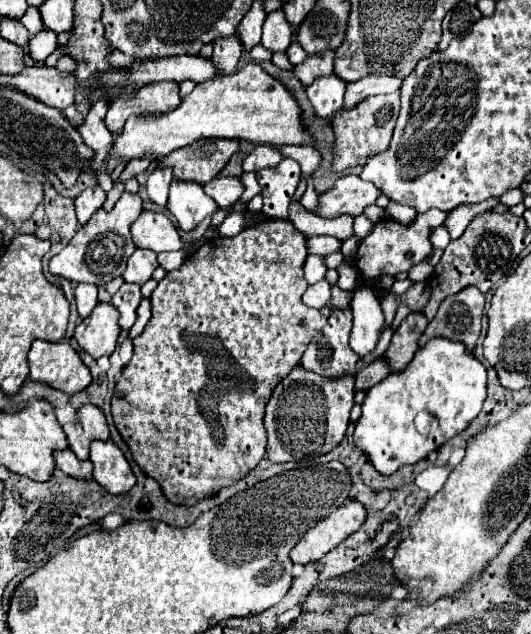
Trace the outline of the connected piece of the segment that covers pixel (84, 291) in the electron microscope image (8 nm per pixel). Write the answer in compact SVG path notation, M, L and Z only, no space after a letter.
M79 283L75 287L75 303L77 303L77 311L79 311L81 319L89 317L89 313L97 305L97 287L93 287L89 283Z

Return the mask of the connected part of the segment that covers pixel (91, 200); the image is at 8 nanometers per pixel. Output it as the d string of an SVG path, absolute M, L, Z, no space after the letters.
M89 187L85 193L81 193L75 199L77 223L85 225L97 213L97 209L101 209L103 201L105 201L105 191L101 191L101 187Z

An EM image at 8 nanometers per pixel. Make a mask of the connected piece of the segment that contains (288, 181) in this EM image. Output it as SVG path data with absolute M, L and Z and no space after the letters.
M285 157L273 169L265 169L257 173L257 181L261 185L263 197L263 213L271 219L287 219L289 217L289 203L299 183L299 163Z

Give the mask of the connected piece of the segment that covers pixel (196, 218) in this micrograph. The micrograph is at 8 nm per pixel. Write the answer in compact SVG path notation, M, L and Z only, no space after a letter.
M173 181L171 191L169 191L167 209L177 219L179 229L191 231L207 215L213 215L217 211L217 203L209 195L205 195L201 185Z

